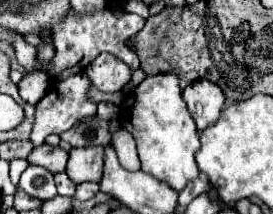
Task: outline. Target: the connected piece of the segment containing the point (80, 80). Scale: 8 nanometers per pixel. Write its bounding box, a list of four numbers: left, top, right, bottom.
[31,73,97,147]

